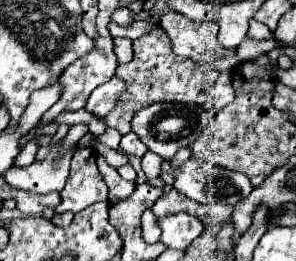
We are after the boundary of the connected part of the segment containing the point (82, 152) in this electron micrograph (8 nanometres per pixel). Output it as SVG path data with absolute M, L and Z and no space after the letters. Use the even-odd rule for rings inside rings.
M82 147L74 151L70 175L66 179L66 187L60 191L60 197L62 203L56 207L56 213L80 213L88 205L108 199L108 185L98 173L94 149Z

